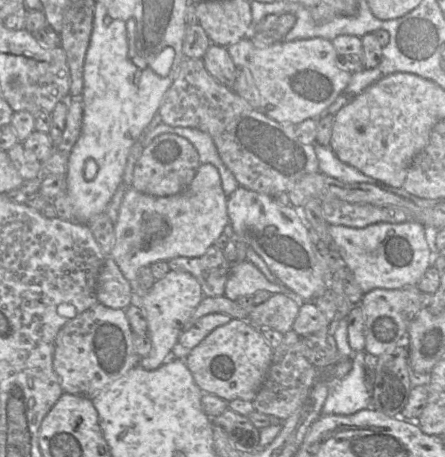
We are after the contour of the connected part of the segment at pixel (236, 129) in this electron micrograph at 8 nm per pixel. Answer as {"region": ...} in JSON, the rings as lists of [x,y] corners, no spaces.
{"region":[[[202,59],[182,60],[175,80],[161,100],[158,113],[166,125],[190,127],[208,133],[224,164],[234,174],[239,185],[247,189],[266,195],[288,192],[304,176],[319,172],[314,145],[299,141],[295,125],[275,121],[255,110],[244,98],[213,78],[206,70]]]}

